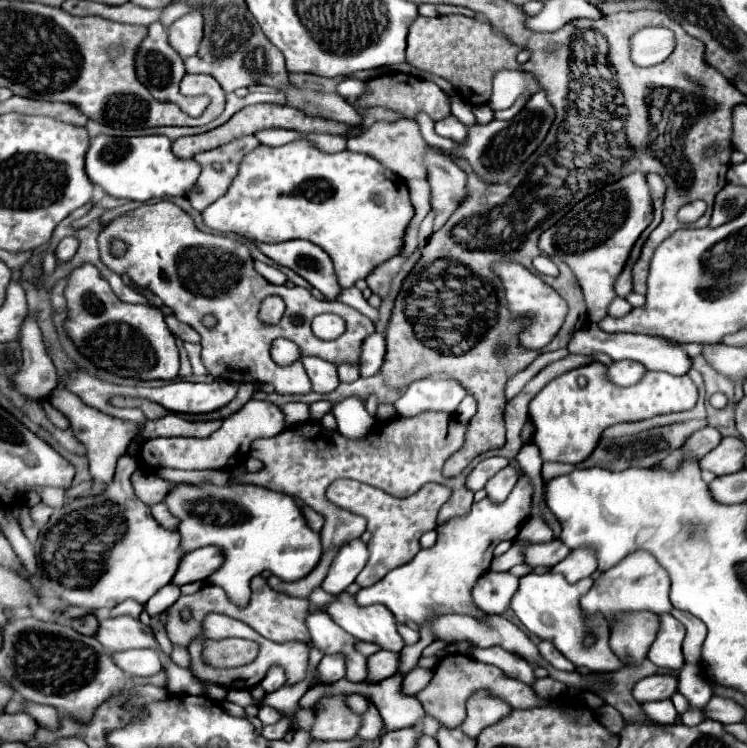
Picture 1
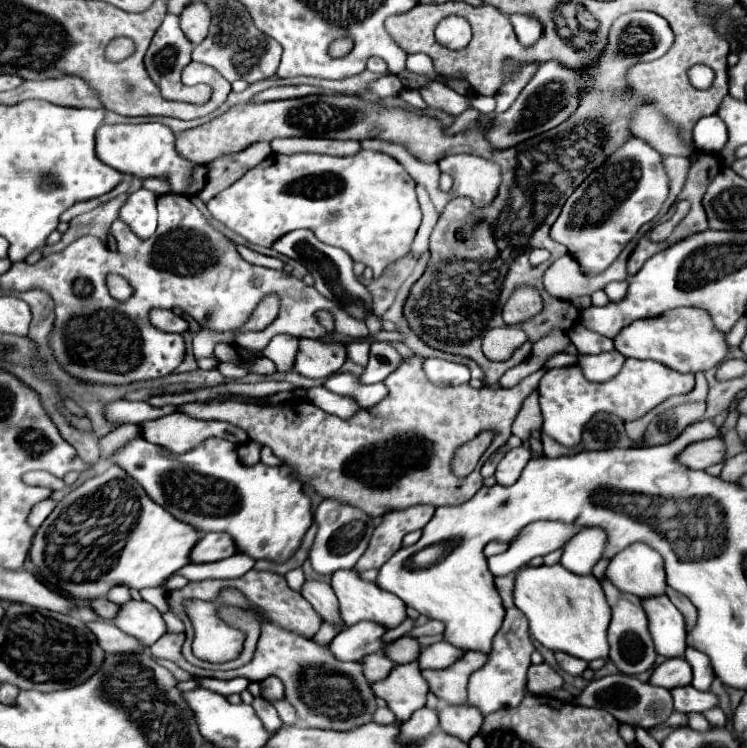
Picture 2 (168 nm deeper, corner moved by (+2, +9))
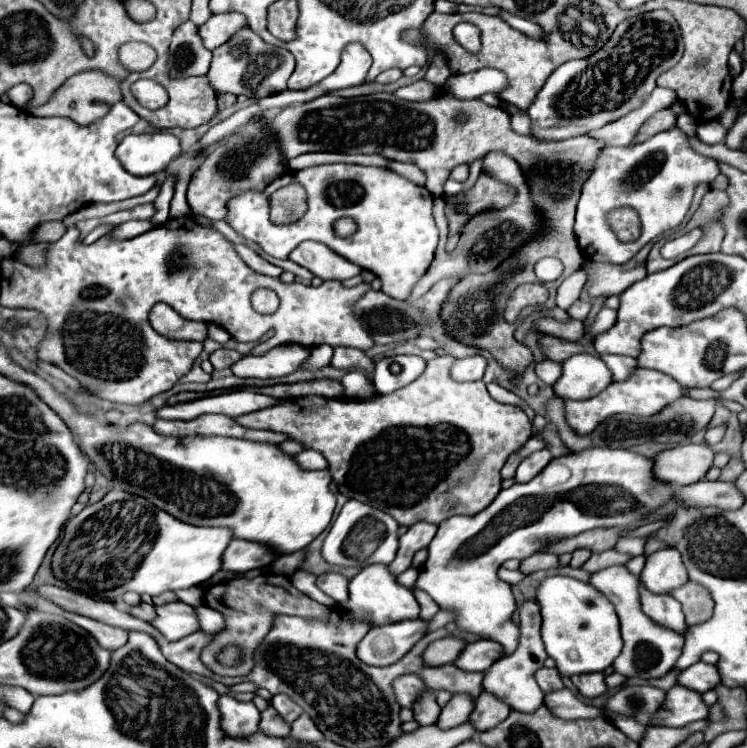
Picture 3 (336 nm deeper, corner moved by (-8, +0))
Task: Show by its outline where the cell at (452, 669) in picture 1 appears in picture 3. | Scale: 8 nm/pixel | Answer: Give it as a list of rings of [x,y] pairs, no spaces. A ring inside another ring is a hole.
[[[454,664],[444,666],[424,666],[420,678],[430,690],[450,690],[450,692],[466,692],[470,696],[478,696],[482,692],[482,672],[466,672],[454,668]]]

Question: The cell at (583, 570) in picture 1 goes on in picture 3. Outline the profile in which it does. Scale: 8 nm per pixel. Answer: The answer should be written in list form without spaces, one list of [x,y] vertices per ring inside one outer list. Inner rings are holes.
[[[626,536],[616,544],[616,550],[638,556],[638,554],[644,554],[644,544],[646,544],[646,538],[630,538],[630,536]]]

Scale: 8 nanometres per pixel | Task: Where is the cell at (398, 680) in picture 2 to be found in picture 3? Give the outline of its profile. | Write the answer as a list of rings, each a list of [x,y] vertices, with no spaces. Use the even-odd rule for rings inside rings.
[[[424,692],[418,702],[414,704],[414,718],[420,726],[430,726],[430,724],[436,724],[438,716],[440,716],[440,706],[436,702],[436,696],[434,692]]]

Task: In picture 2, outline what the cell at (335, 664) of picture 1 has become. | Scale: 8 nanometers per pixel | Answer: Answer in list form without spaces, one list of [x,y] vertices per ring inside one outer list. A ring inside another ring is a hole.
[[[358,623],[356,627],[340,631],[332,639],[330,651],[338,661],[360,661],[364,655],[382,649],[382,635],[384,631],[380,631],[380,627],[372,627],[372,623]]]

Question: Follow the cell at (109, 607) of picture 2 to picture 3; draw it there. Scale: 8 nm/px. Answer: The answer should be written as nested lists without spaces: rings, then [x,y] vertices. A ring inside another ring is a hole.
[[[142,602],[142,604],[138,604],[138,606],[132,606],[132,608],[130,608],[130,614],[138,616],[138,618],[142,618],[142,620],[152,622],[152,620],[156,618],[156,606]]]

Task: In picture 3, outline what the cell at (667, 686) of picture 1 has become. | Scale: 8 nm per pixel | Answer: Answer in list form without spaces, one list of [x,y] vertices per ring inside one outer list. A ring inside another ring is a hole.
[[[696,662],[694,666],[690,666],[690,668],[680,672],[678,684],[686,686],[686,688],[692,688],[692,690],[702,694],[702,692],[712,690],[712,688],[716,688],[720,684],[720,672],[712,664]]]

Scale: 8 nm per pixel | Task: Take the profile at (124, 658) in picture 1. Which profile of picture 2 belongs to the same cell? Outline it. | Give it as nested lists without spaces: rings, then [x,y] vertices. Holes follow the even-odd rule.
[[[110,621],[88,623],[88,627],[98,637],[98,643],[106,653],[122,655],[122,653],[140,653],[142,651],[142,645],[138,639],[132,639],[132,637],[120,633],[120,629],[114,627]]]

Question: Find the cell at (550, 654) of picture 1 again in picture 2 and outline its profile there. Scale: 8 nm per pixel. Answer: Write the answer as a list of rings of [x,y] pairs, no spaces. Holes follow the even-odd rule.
[[[556,651],[554,657],[556,657],[558,665],[560,665],[566,673],[570,673],[570,675],[582,675],[582,671],[588,667],[588,663],[586,663],[584,659],[566,655],[566,653],[562,653],[562,651]]]

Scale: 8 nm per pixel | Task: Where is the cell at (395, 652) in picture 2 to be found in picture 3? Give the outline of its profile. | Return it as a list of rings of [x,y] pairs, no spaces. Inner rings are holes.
[[[446,636],[442,640],[436,640],[434,644],[430,644],[426,648],[424,664],[430,664],[430,666],[452,664],[460,656],[464,646],[466,646],[466,642],[462,638],[456,638],[456,636]]]

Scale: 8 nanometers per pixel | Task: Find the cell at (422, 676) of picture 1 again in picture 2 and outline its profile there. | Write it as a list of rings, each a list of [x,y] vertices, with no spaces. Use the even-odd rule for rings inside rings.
[[[440,641],[422,649],[418,657],[418,665],[420,669],[444,669],[452,665],[452,661],[460,659],[460,655],[464,655],[464,651],[456,651],[456,647],[452,647],[450,643]]]

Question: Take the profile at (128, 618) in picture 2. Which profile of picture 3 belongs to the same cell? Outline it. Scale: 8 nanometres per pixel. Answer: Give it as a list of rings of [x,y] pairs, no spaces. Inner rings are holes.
[[[170,602],[158,608],[158,618],[152,624],[166,636],[166,640],[180,640],[200,630],[196,608],[186,602]]]

